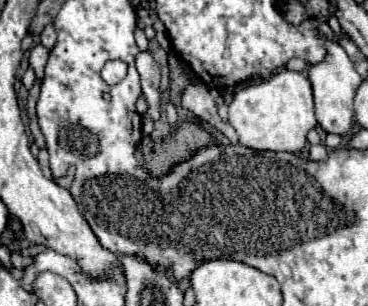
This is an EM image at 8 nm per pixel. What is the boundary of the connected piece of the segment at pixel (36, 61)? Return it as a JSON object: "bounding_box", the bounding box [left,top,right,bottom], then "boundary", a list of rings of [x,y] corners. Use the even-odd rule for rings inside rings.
{"bounding_box":[30,44,50,78],"boundary":[[[36,44],[36,46],[30,50],[30,66],[32,66],[34,72],[36,72],[36,78],[42,78],[42,76],[44,76],[44,66],[46,66],[48,54],[50,54],[50,52],[48,52],[42,44]]]}

